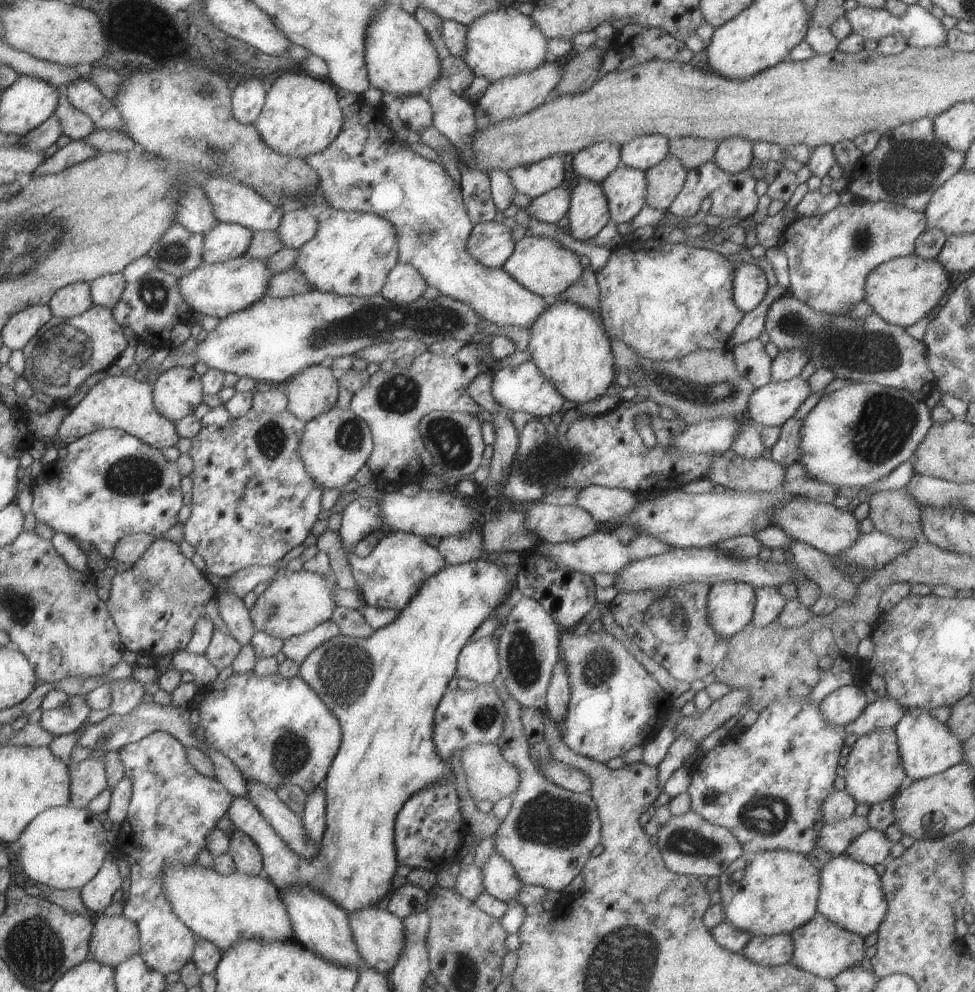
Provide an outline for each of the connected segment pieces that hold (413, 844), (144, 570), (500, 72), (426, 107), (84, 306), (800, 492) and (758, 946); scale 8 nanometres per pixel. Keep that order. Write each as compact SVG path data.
M450 779L446 784L430 784L416 792L409 798L398 812L395 820L395 847L398 864L410 868L422 868L437 873L444 867L457 864L461 850L464 848L469 835L471 834L468 824L460 808L459 790L456 790L456 779Z
M166 539L156 540L154 544L148 546L131 568L128 568L126 572L116 573L111 586L111 593L107 600L108 612L116 623L124 649L136 652L138 655L143 654L147 659L150 657L160 659L167 654L184 651L188 642L192 640L196 622L203 618L212 623L215 628L205 655L219 671L233 666L241 646L238 640L230 634L228 625L218 612L218 606L216 606L218 590L208 581L206 574L198 570L192 559L182 554L178 544Z
M514 3L503 4L498 10L478 16L470 26L443 19L442 36L452 56L462 58L475 76L484 76L490 83L507 76L532 72L551 59L548 38L531 16L520 13Z
M423 94L403 96L398 114L404 126L415 132L422 132L422 130L434 126L432 106Z
M88 282L67 284L57 290L48 302L54 318L61 319L84 314L92 305L94 302Z
M800 461L786 467L784 484L781 487L792 496L805 496L818 503L834 504L838 493L836 486L830 486L830 484L824 484L824 482L810 478Z
M789 934L776 936L754 935L744 946L742 956L760 966L778 966L791 962L793 954L792 937Z

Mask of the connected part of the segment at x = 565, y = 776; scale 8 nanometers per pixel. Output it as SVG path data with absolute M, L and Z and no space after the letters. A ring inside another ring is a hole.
M555 759L550 760L550 762L544 762L544 764L536 762L536 766L550 782L554 782L560 788L565 788L575 793L590 791L590 778L579 768L572 768L565 762L556 761Z

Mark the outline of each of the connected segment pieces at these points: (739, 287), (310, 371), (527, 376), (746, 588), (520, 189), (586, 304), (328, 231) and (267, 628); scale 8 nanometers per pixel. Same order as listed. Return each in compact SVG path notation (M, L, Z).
M734 264L733 300L744 313L754 310L766 296L768 280L758 264Z
M314 365L281 385L289 400L287 410L308 422L336 406L338 373L330 365Z
M525 361L517 367L503 367L493 373L491 393L495 402L504 410L512 412L526 412L540 419L541 417L556 418L562 410L566 399L537 369L534 361Z
M716 582L708 592L708 622L716 634L730 640L752 623L755 604L755 588L750 584Z
M561 155L544 158L534 164L516 166L506 172L516 192L530 198L539 197L560 187L564 181L564 173L564 160Z
M591 266L583 268L580 280L575 282L566 289L562 294L559 294L554 300L556 302L570 302L582 308L588 308L590 312L598 314L598 318L602 320L600 314L600 288L598 282L598 274Z
M328 208L317 214L318 230L300 249L294 269L302 272L312 289L357 297L381 294L399 258L396 228L385 218L362 211Z
M304 568L300 572L288 571L282 578L274 579L258 596L254 608L249 609L255 629L283 641L308 632L331 619L336 608L334 604L336 589L335 578L329 579L324 574L314 574Z

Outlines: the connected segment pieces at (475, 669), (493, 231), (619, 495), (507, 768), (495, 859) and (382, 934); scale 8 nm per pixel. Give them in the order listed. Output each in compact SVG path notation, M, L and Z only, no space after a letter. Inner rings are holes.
M494 637L467 642L460 651L456 677L475 680L478 685L491 684L499 678L498 643Z
M495 221L476 223L466 242L468 254L487 267L503 268L512 256L515 242L512 230Z
M592 485L578 492L575 504L602 525L630 514L639 501L629 490Z
M494 743L470 744L462 750L460 762L466 775L469 793L475 801L491 800L493 803L510 797L520 784L520 774L501 753L500 747Z
M494 847L488 855L488 862L481 869L486 892L506 904L518 904L516 898L518 892L522 892L524 884L517 876L516 870Z
M377 906L352 912L352 914L348 915L348 918L350 928L352 928L352 936L354 936L354 942L358 946L358 952L362 956L362 960L368 966L378 970L378 972L389 974L396 966L402 952L404 952L404 944L406 944L402 919L394 916L386 909L378 909Z

